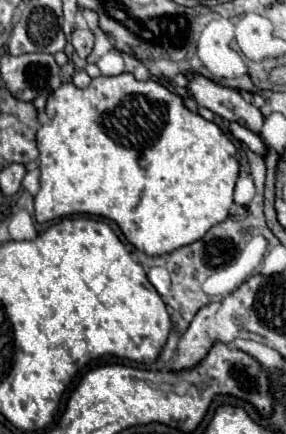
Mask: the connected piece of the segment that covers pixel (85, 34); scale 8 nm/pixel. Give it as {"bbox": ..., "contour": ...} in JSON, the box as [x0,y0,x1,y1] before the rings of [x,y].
{"bbox":[72,28,94,58],"contour":[[[76,28],[72,32],[72,46],[80,58],[86,58],[94,48],[94,34],[88,28]]]}

